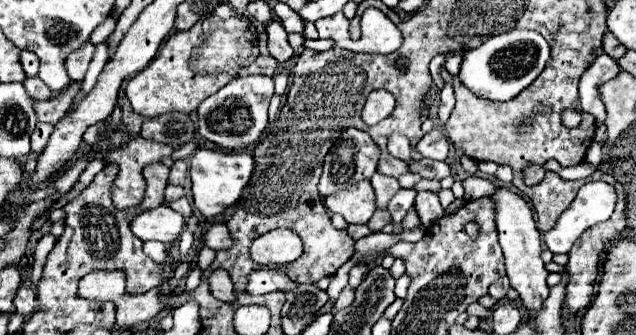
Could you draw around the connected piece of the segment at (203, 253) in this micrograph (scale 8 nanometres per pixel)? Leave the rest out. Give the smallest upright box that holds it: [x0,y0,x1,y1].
[197,247,215,271]

